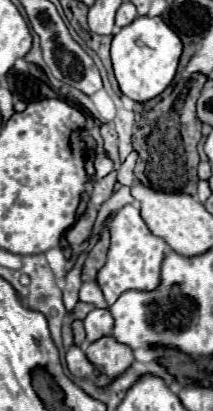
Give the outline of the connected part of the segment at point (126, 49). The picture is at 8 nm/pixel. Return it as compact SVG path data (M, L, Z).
M138 16L112 38L112 66L122 94L134 102L146 102L162 94L176 74L180 54L182 42L162 18Z

